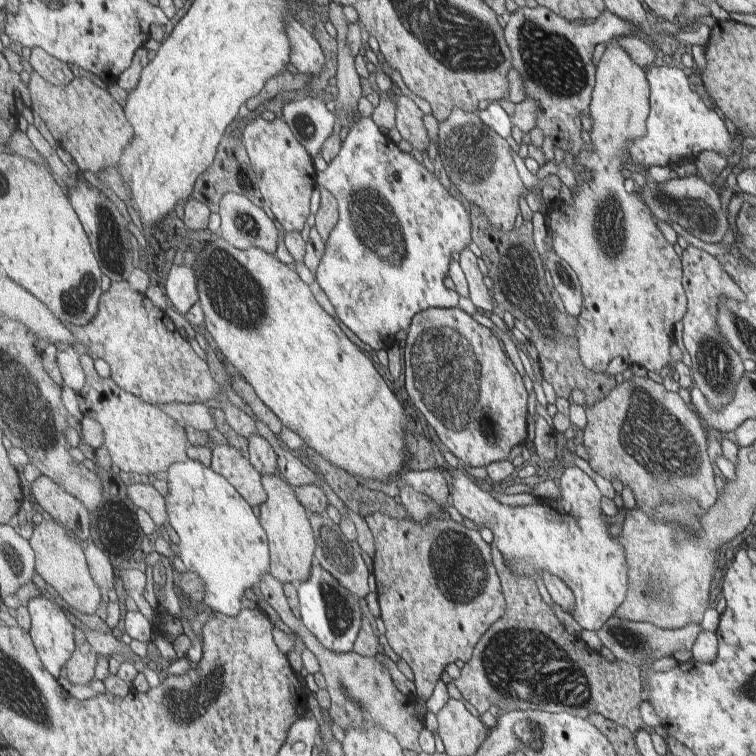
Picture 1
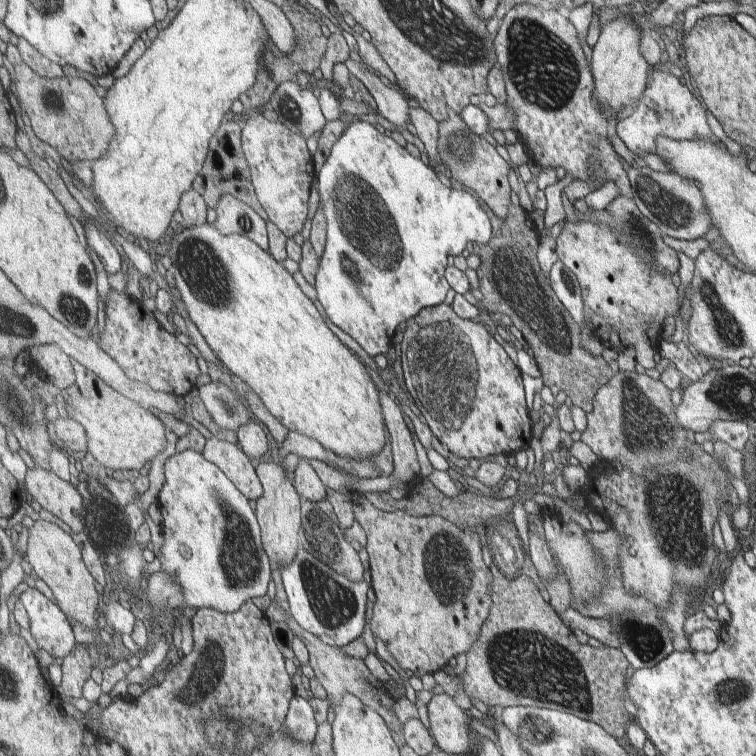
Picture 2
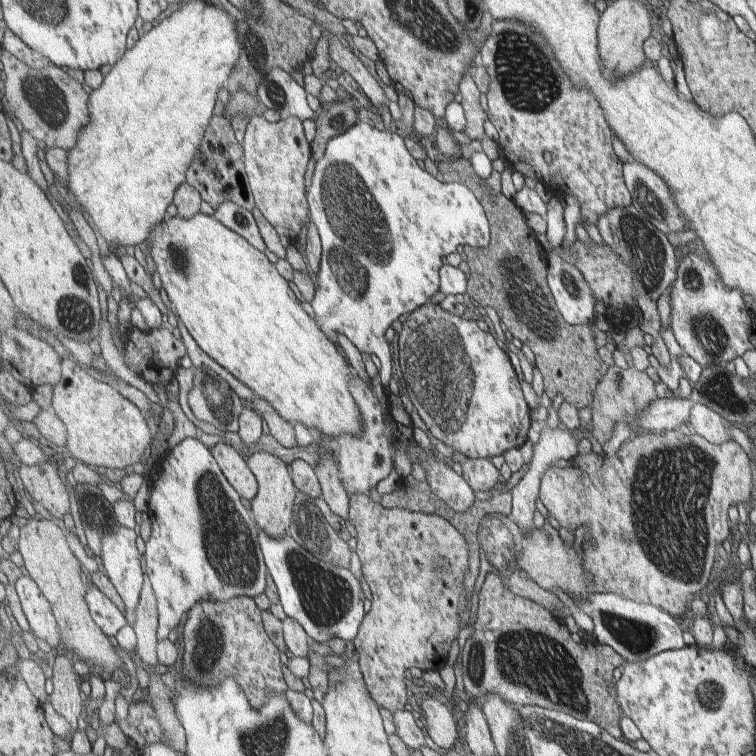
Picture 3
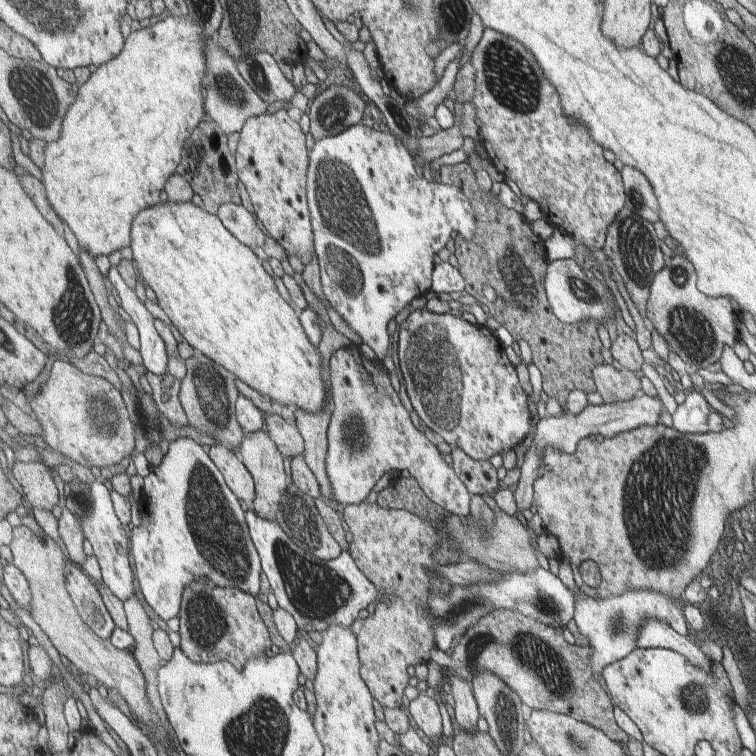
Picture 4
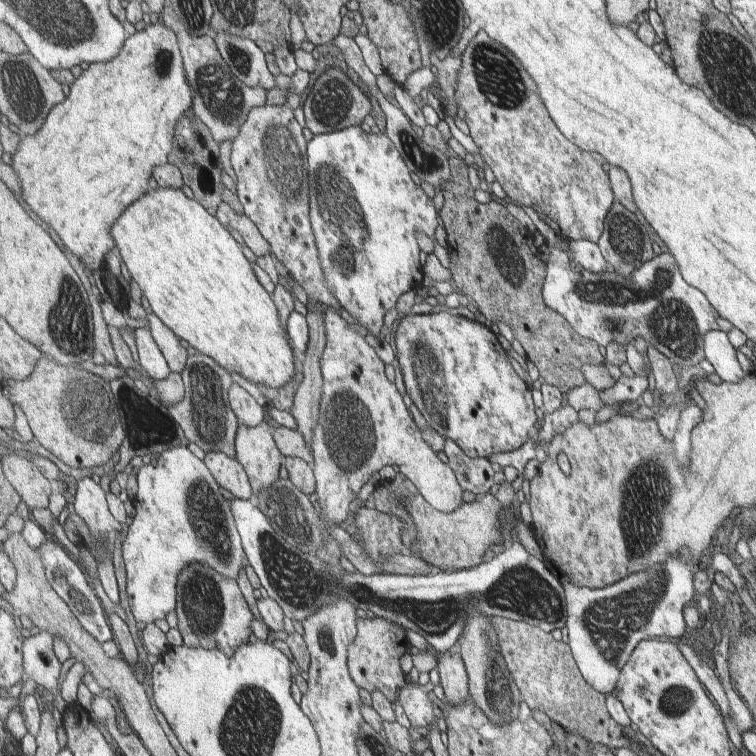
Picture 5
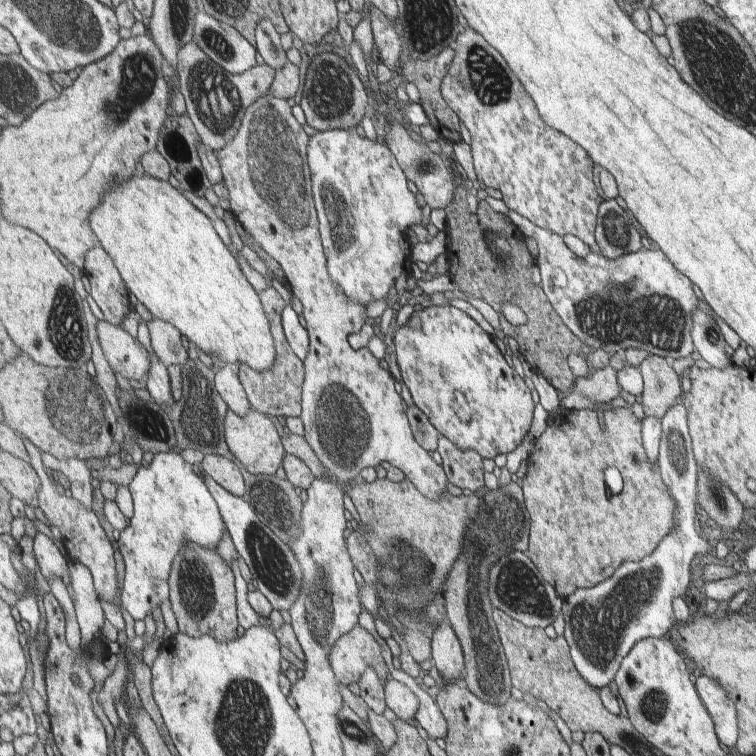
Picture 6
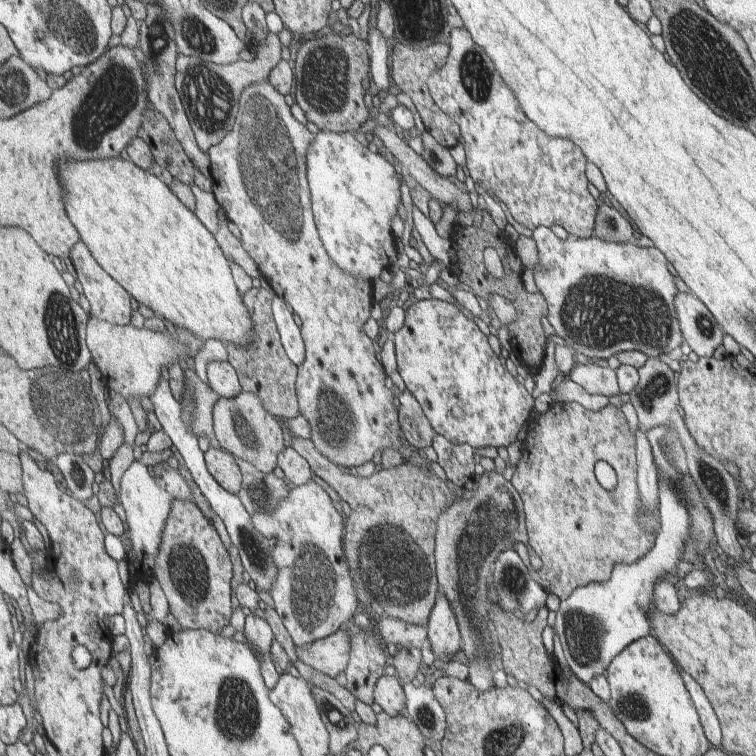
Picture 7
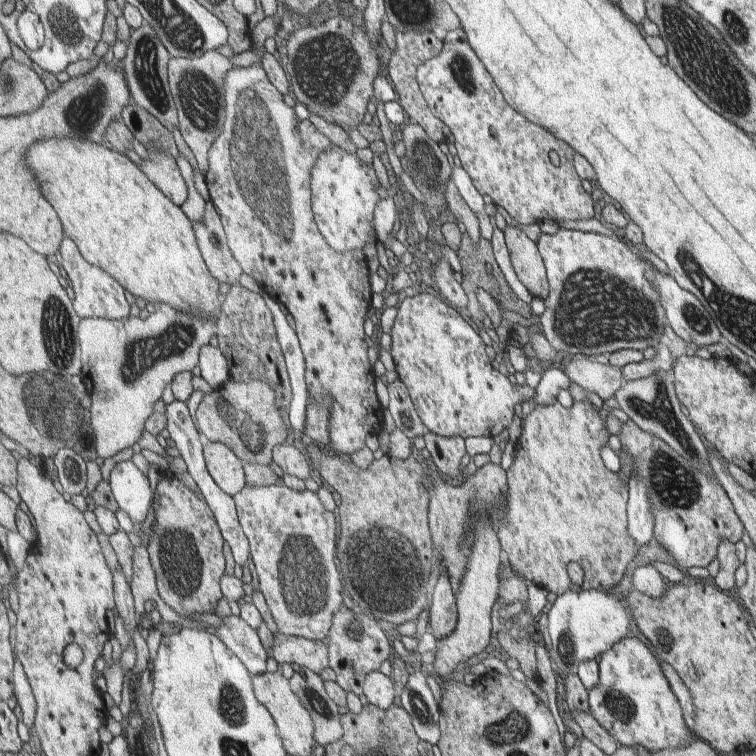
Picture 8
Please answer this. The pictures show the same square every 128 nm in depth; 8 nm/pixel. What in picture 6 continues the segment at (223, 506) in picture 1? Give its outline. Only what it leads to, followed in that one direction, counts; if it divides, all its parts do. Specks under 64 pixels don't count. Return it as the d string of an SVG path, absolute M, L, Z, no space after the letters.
M168 451L164 454L157 454L154 462L150 463L147 468L139 467L128 487L134 502L134 516L130 519L129 528L121 532L118 541L125 565L122 606L135 621L143 621L143 618L148 618L165 598L170 601L168 581L173 560L179 552L185 547L188 548L189 543L215 549L225 534L226 525L220 514L219 504L205 485L203 475L194 474L189 460L185 460L185 456L179 456L177 452Z

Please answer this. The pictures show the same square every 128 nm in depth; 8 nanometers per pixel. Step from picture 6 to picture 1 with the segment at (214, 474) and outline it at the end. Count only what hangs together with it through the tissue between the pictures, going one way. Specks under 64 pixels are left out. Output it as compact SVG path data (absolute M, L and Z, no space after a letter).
M217 445L212 450L212 467L225 476L253 506L265 504L268 492L265 490L263 475L233 446Z

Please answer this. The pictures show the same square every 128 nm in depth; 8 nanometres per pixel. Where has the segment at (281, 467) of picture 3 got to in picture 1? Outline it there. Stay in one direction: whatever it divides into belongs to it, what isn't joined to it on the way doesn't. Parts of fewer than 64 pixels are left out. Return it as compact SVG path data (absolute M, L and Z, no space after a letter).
M267 474L263 476L263 481L268 499L265 504L259 506L259 522L269 542L270 573L281 584L289 583L297 588L311 578L316 560L313 554L315 554L317 542L309 522L309 511L297 498L295 488L280 474Z

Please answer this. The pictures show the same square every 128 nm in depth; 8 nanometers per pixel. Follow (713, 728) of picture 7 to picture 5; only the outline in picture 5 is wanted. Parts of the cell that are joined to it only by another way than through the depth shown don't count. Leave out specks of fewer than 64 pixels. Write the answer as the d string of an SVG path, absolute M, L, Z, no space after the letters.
M717 656L715 660L716 680L722 689L723 695L728 705L728 711L725 715L721 713L718 706L718 711L721 716L721 721L727 732L727 737L736 749L743 747L741 734L750 730L754 730L754 720L751 719L749 710L740 700L737 693L734 692L730 679L728 678L727 664L725 664L725 656Z

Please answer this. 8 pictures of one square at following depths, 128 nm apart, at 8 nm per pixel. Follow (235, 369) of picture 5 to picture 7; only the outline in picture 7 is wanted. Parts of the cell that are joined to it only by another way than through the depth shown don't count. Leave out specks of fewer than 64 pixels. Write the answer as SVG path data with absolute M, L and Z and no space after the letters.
M112 157L111 159L71 159L65 160L60 164L60 180L65 182L65 208L69 208L69 218L72 224L79 230L81 241L89 248L92 256L97 258L97 262L101 267L114 279L121 284L130 293L130 296L136 303L142 303L167 322L171 322L175 326L185 327L196 336L203 339L215 339L223 345L233 343L237 347L245 348L250 345L256 333L253 329L251 313L248 306L244 304L244 295L239 294L233 274L231 274L231 266L229 266L228 258L225 257L224 250L217 243L217 240L207 228L205 224L193 214L192 210L172 192L170 186L165 184L161 177L155 176L147 169L140 168L131 160L124 160L121 157Z

